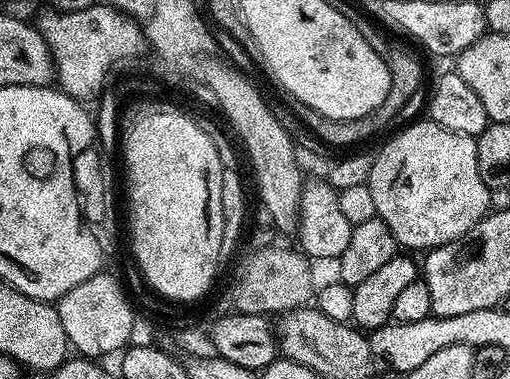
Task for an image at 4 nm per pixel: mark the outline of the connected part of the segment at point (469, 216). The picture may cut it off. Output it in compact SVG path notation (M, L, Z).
M429 118L401 129L392 140L384 142L383 149L374 153L366 183L369 194L373 194L376 217L383 220L385 226L389 226L393 238L404 249L430 250L460 240L478 220L488 215L492 207L492 189L481 182L481 170L477 170L476 137L445 130L445 126Z

